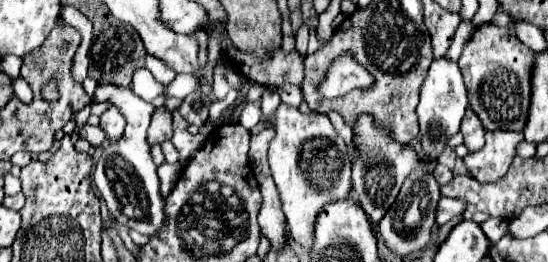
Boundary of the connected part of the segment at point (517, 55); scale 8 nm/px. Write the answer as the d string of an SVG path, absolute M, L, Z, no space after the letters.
M484 24L464 44L458 66L468 90L470 108L478 114L486 130L522 130L528 118L530 104L530 68L532 50L518 38L510 36L508 28Z

